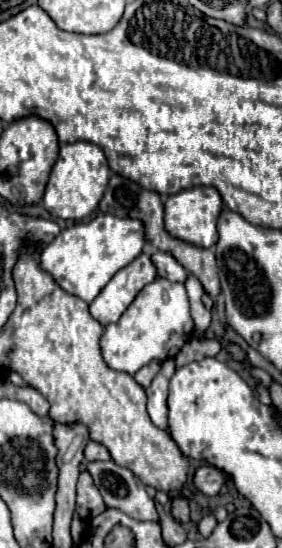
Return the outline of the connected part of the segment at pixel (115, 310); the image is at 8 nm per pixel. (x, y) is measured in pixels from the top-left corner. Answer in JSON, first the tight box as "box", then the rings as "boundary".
{"box":[90,254,156,326],"boundary":[[[140,254],[134,262],[116,272],[112,280],[102,288],[102,292],[90,302],[90,314],[102,326],[116,322],[136,298],[136,294],[156,278],[156,268],[150,262],[150,256]]]}

